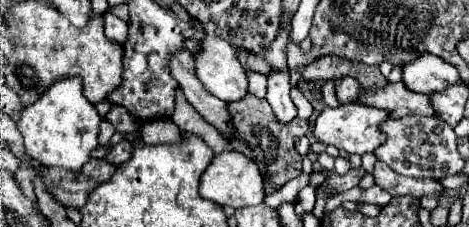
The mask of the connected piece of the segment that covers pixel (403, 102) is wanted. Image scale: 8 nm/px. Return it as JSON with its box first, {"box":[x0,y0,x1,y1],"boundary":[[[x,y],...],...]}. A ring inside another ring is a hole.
{"box":[360,83,438,117],"boundary":[[[390,83],[382,91],[364,91],[360,93],[360,103],[374,105],[392,113],[392,117],[406,115],[438,115],[430,103],[428,95],[410,91],[404,83]]]}

